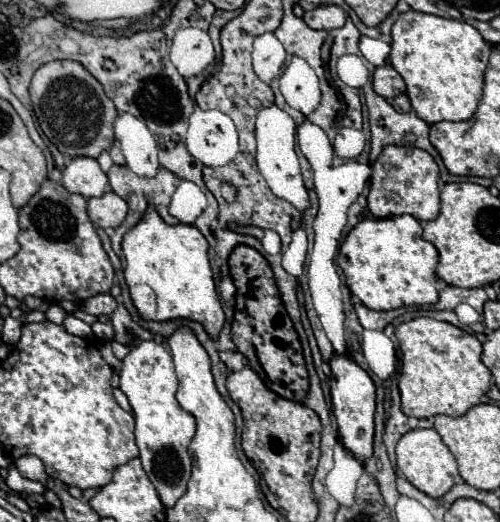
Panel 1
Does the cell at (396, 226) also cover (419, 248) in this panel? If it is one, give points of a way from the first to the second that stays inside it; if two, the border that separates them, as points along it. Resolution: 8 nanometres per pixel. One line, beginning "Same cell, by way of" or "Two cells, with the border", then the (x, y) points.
Same cell, by way of (401, 242)

